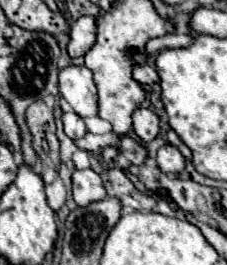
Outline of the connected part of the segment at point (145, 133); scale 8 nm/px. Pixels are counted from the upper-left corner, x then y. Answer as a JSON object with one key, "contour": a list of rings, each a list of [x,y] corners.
{"contour":[[[138,107],[138,109],[134,111],[132,119],[134,119],[132,129],[134,129],[134,133],[138,135],[138,139],[140,139],[140,141],[148,143],[148,141],[156,139],[158,131],[160,131],[158,115],[156,115],[156,113],[152,113],[152,111],[150,111],[150,109],[146,109],[146,107]]]}

